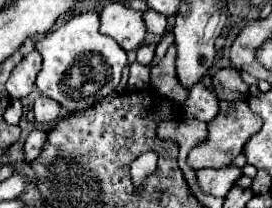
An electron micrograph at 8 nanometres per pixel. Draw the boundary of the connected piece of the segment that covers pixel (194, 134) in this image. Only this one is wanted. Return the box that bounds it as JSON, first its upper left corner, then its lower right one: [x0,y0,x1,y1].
[157,119,205,187]

